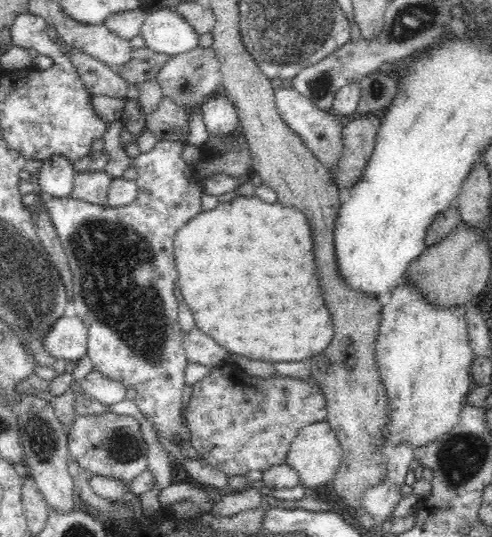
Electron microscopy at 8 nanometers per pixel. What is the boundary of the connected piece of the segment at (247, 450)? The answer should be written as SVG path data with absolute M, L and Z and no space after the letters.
M215 364L215 368L199 382L192 384L191 397L186 407L189 443L203 459L221 469L227 477L243 475L252 470L286 462L288 448L301 427L325 420L327 403L320 384L311 378L277 374L274 377L257 377L234 366Z

